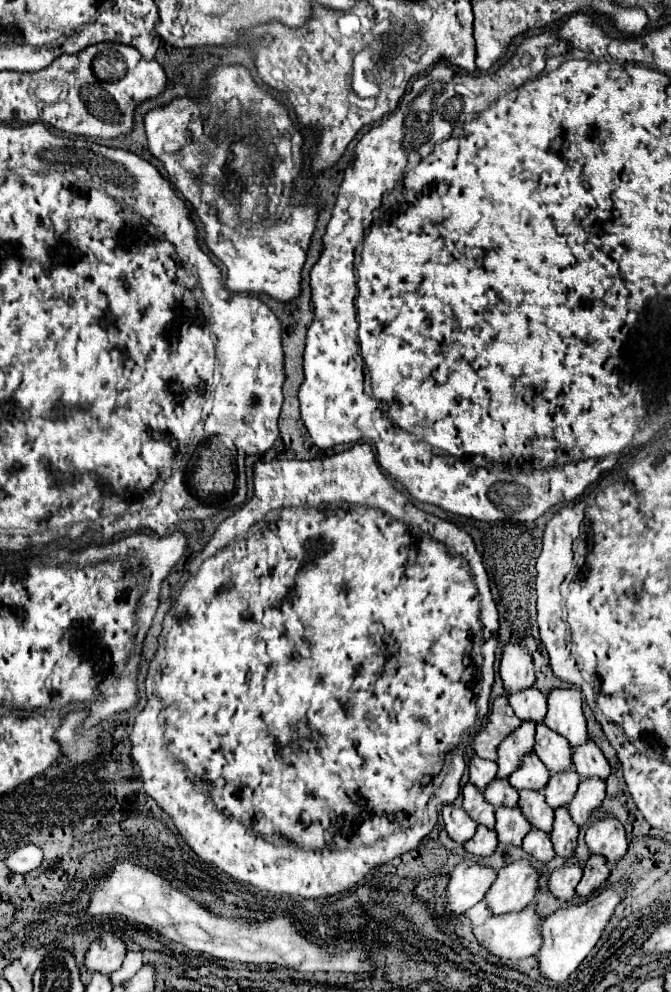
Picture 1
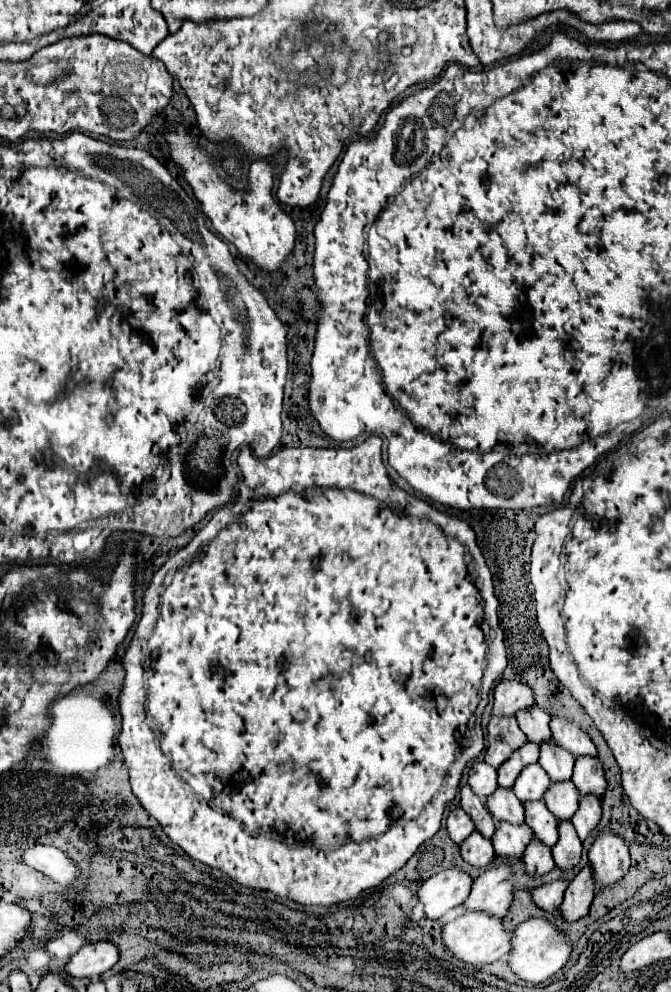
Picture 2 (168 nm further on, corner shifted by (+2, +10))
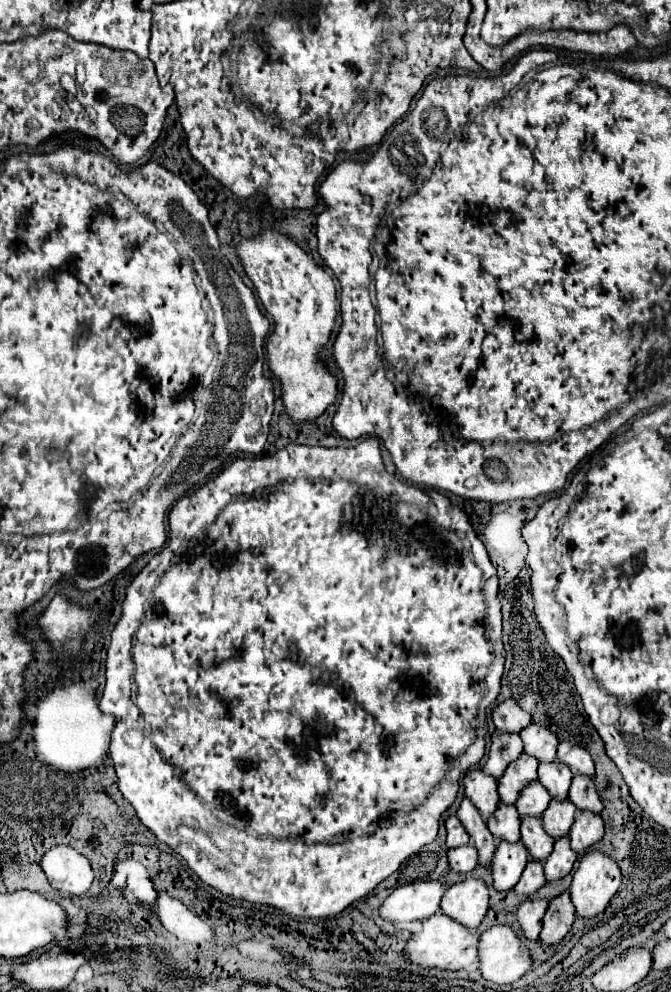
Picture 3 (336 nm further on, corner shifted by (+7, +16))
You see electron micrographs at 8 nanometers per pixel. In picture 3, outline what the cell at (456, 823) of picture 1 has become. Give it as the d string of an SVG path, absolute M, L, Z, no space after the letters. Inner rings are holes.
M449 816L445 820L445 826L447 826L447 848L469 844L469 834L465 834L465 828L457 816Z

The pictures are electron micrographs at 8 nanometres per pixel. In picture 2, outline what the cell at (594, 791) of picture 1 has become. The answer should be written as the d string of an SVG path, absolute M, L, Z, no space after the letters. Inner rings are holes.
M586 794L586 798L580 796L580 806L578 812L572 818L572 824L580 836L580 840L584 840L598 824L602 816L602 808L600 808L600 798L594 798L590 794Z

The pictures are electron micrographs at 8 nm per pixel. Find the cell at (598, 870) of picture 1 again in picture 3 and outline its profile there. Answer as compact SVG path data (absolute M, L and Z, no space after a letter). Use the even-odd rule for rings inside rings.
M563 892L561 896L557 896L549 902L549 908L543 918L543 930L539 934L539 940L545 946L559 944L567 936L567 932L571 930L573 922L575 922L575 908L571 904L569 892Z

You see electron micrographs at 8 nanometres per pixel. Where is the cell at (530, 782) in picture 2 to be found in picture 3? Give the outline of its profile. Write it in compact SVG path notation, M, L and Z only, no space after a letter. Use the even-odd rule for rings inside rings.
M539 780L531 782L519 796L515 808L519 812L519 818L541 818L545 808L549 806L551 796L545 792L545 788L539 784Z

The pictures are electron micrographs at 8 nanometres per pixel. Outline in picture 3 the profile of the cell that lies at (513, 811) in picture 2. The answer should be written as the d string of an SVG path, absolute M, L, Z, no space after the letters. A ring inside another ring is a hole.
M499 804L497 812L487 820L487 828L497 840L497 844L501 840L519 842L519 824L521 820L515 806L505 806L505 804Z

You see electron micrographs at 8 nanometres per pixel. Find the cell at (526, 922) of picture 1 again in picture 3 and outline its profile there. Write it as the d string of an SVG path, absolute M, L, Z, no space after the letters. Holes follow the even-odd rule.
M437 912L435 916L427 918L419 932L413 932L407 940L401 954L409 964L417 964L421 968L441 968L441 970L463 970L477 962L477 934L467 930L465 926L457 924L449 916Z

